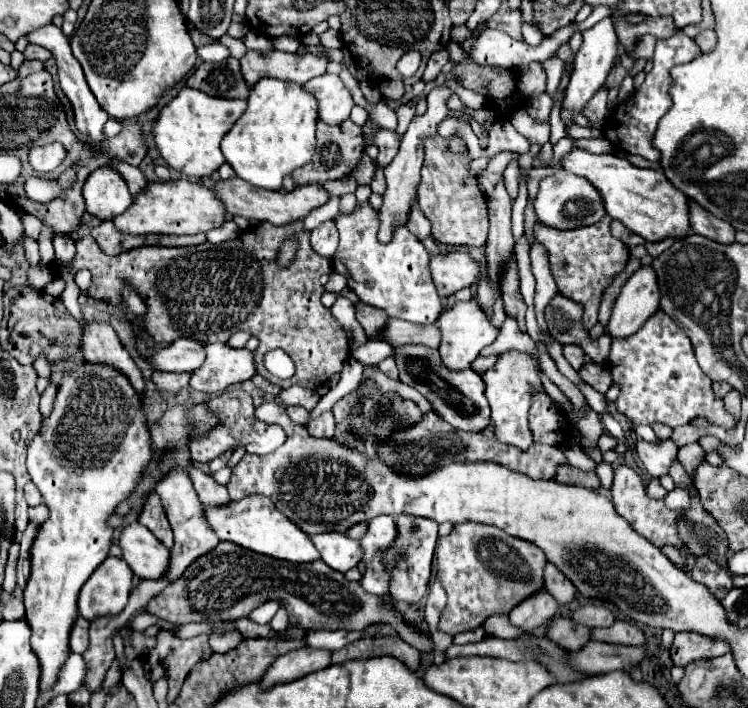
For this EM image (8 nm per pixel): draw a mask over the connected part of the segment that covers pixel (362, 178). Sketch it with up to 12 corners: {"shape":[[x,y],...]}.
{"shape":[[364,154],[352,176],[358,184],[370,184],[374,160]]}

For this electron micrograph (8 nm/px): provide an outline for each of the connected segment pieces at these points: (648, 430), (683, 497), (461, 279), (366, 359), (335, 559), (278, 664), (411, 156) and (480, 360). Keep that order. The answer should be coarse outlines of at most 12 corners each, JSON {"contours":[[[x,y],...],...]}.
{"contours":[[[649,425],[636,426],[634,432],[646,442],[660,442]],[[674,488],[662,498],[674,510],[686,508],[688,492]],[[462,250],[430,256],[442,298],[476,284],[480,266]],[[366,342],[352,356],[360,364],[378,364],[392,356],[386,342]],[[340,532],[310,536],[322,560],[338,572],[360,562],[358,540]],[[310,646],[278,656],[260,686],[294,682],[330,666],[330,652]],[[448,84],[428,94],[396,158],[384,168],[382,238],[406,222],[416,196],[424,142],[448,118]],[[478,356],[472,370],[484,374],[496,364],[496,356]]]}

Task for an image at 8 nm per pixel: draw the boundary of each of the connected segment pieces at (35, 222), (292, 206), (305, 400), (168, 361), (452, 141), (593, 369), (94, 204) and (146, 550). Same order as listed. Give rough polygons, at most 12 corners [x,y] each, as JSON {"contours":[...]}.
{"contours":[[[20,214],[26,236],[38,240],[42,222],[36,216]],[[218,180],[232,216],[288,224],[328,200],[318,184],[294,192]],[[292,386],[278,394],[278,400],[312,410],[320,394],[300,386]],[[190,338],[144,360],[152,370],[190,372],[202,366],[204,344]],[[458,134],[448,138],[448,150],[466,156],[466,140]],[[594,362],[578,370],[580,378],[600,394],[612,382],[610,370]],[[114,166],[90,174],[86,212],[110,220],[132,204]],[[140,522],[118,546],[138,578],[160,578],[170,550]]]}

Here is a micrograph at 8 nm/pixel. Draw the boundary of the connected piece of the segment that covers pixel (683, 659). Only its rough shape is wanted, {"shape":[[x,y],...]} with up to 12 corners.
{"shape":[[678,632],[672,662],[686,666],[730,652],[726,642]]}

